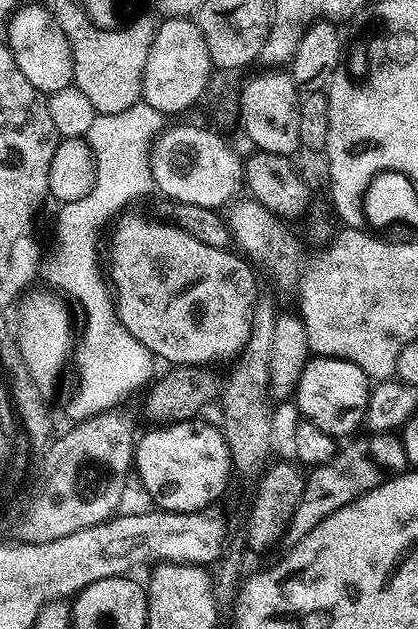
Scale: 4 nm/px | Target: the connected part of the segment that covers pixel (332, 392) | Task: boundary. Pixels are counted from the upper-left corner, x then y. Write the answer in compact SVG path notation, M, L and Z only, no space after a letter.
M313 356L298 380L295 401L308 423L334 438L349 438L360 433L366 423L370 391L369 375L359 370L359 366L334 356Z

